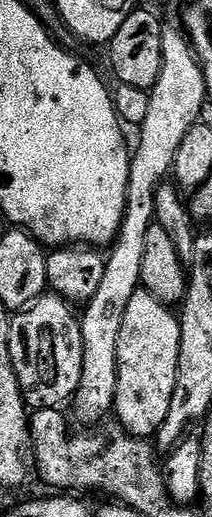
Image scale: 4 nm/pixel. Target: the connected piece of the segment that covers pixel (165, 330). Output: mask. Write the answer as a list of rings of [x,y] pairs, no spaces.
[[[144,289],[133,292],[129,308],[121,320],[121,336],[117,340],[117,392],[113,407],[114,417],[137,438],[150,439],[165,424],[173,388],[177,388],[177,360],[181,356],[181,318],[170,305]]]

